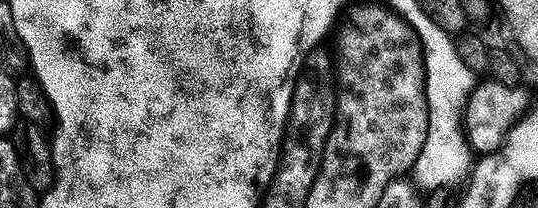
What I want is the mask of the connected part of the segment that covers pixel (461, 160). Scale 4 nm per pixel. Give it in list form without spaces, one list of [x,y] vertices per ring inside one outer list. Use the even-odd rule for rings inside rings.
[[[435,20],[427,25],[427,29],[415,29],[415,33],[424,53],[428,124],[425,143],[415,160],[411,179],[422,192],[442,192],[453,189],[459,182],[462,184],[473,167],[473,149],[464,128],[463,112],[477,77],[462,62],[452,34],[444,31]]]

